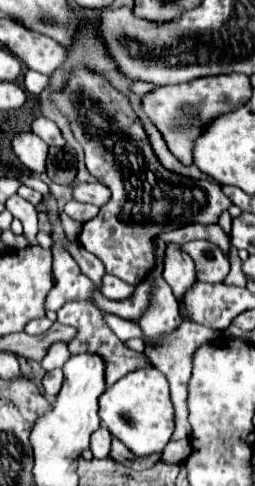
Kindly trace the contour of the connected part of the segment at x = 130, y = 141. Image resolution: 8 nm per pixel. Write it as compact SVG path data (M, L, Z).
M80 67L70 75L70 81L64 87L64 91L54 93L52 99L56 101L60 111L64 111L66 119L70 121L74 137L82 143L84 153L86 153L88 171L112 191L110 203L100 207L100 213L82 225L82 233L78 239L86 251L94 253L104 263L106 273L116 275L118 279L126 281L128 285L138 285L154 269L152 239L160 231L178 229L192 221L218 223L218 217L222 215L222 211L230 209L232 201L222 193L222 187L218 183L194 181L188 177L180 177L176 173L166 171L158 163L156 155L152 153L152 147L148 145L146 133L144 133L138 117L130 109L128 99L124 95L120 95L114 87L110 87L110 83L104 77Z

